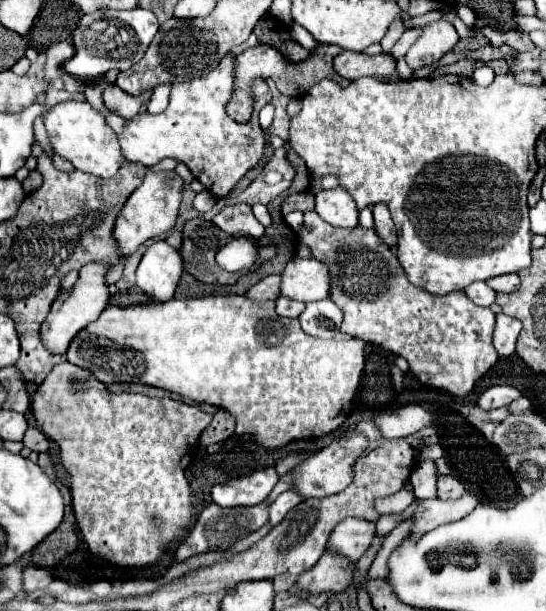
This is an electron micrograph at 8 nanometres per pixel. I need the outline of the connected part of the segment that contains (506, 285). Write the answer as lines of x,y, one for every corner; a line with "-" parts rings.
502,274
502,276
486,280
486,284
496,292
514,292
516,288
520,288
520,276
518,274

